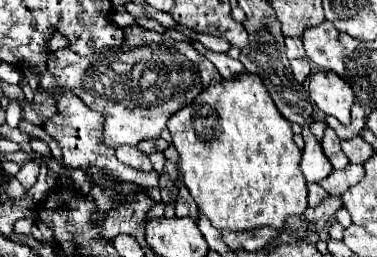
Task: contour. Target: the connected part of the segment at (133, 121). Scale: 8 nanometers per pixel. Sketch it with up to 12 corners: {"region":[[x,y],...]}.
{"region":[[125,28],[47,70],[111,148],[157,138],[221,80],[189,42]]}

